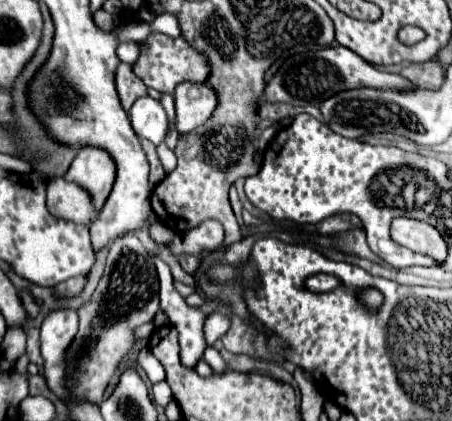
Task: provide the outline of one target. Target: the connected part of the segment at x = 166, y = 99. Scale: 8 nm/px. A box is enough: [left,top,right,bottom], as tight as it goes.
[160,93,175,132]

